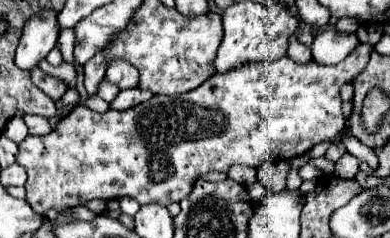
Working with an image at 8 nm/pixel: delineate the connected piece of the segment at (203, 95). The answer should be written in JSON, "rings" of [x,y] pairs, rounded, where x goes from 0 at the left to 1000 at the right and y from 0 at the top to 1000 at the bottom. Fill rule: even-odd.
{"rings":[[[923,181],[877,265],[846,282],[815,273],[810,256],[764,273],[744,239],[682,265],[631,265],[631,282],[600,282],[600,298],[549,315],[508,374],[472,399],[395,399],[333,466],[282,458],[272,475],[246,475],[200,441],[133,559],[113,576],[72,567],[46,609],[51,643],[41,685],[72,727],[62,777],[67,845],[103,903],[128,870],[221,861],[236,836],[297,836],[308,819],[328,819],[359,861],[385,845],[436,861],[441,845],[472,836],[492,803],[497,761],[533,718],[585,718],[590,693],[667,702],[682,676],[744,676],[769,660],[810,601],[862,576],[887,534],[872,366],[933,298],[949,214],[954,189]]]}

